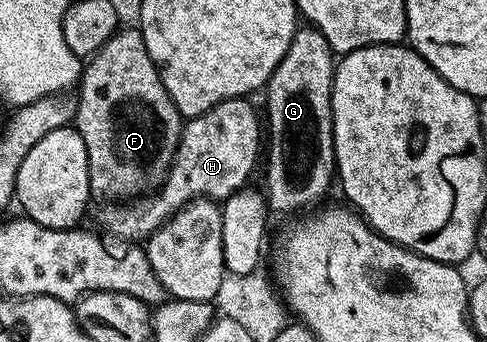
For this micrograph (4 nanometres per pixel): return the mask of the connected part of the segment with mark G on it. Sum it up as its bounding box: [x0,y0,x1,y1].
[262,25,336,216]

